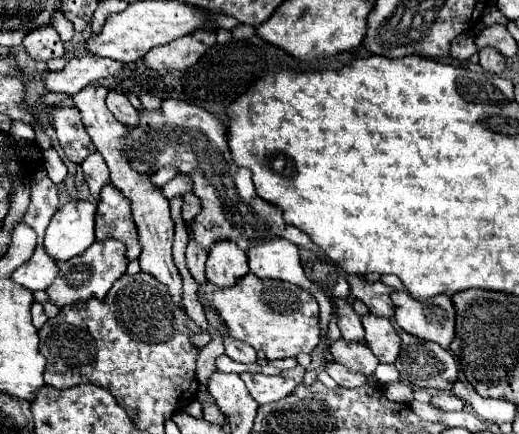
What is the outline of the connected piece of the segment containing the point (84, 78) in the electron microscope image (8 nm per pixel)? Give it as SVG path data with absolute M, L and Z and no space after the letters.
M84 55L80 59L70 59L62 71L44 71L42 81L46 91L76 95L90 83L98 83L98 79L114 77L122 69L122 63L98 57Z

